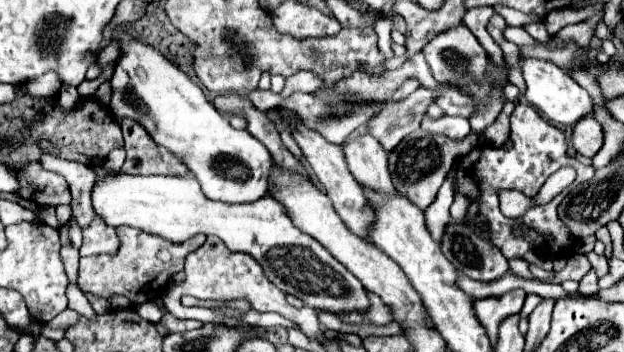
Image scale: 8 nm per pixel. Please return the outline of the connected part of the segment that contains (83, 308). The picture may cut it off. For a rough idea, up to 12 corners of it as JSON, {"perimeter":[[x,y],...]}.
{"perimeter":[[74,282],[68,290],[68,308],[84,318],[96,318],[88,298]]}

